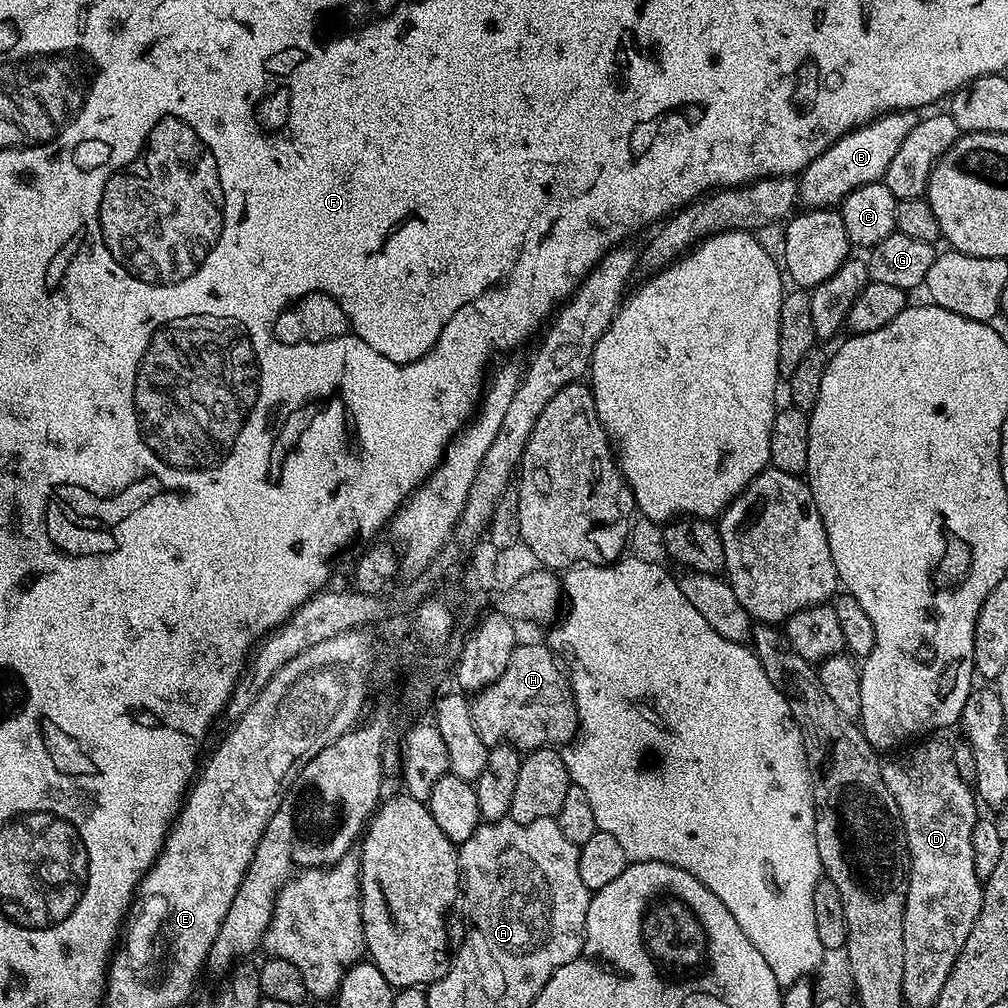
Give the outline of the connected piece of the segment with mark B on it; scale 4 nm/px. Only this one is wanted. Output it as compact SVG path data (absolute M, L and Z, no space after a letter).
M912 110L887 112L863 128L847 132L834 146L830 146L821 156L814 158L798 176L798 200L805 209L831 208L839 206L858 186L879 184L890 166L890 158L898 154L906 134L914 130L917 113Z

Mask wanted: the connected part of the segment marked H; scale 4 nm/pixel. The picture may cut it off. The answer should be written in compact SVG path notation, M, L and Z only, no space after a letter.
M517 643L502 676L490 686L475 693L470 700L472 721L478 730L478 738L482 738L484 744L495 746L505 743L521 750L531 750L545 746L564 746L577 735L580 719L572 697L572 686L561 661L559 664L556 660L559 660L557 653L553 652L547 643Z

